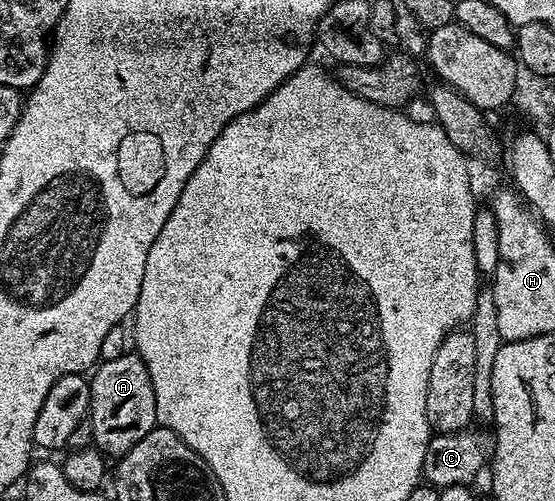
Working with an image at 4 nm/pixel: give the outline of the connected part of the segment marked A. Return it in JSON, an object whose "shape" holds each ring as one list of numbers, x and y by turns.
{"shape":[[125,352,116,360,103,361,93,374,89,379,88,415,88,421,94,429,93,445,107,456,121,456,140,444,140,440,144,440,144,436,148,436,148,432,158,426,156,396,152,380,148,376,148,368,137,353]]}

